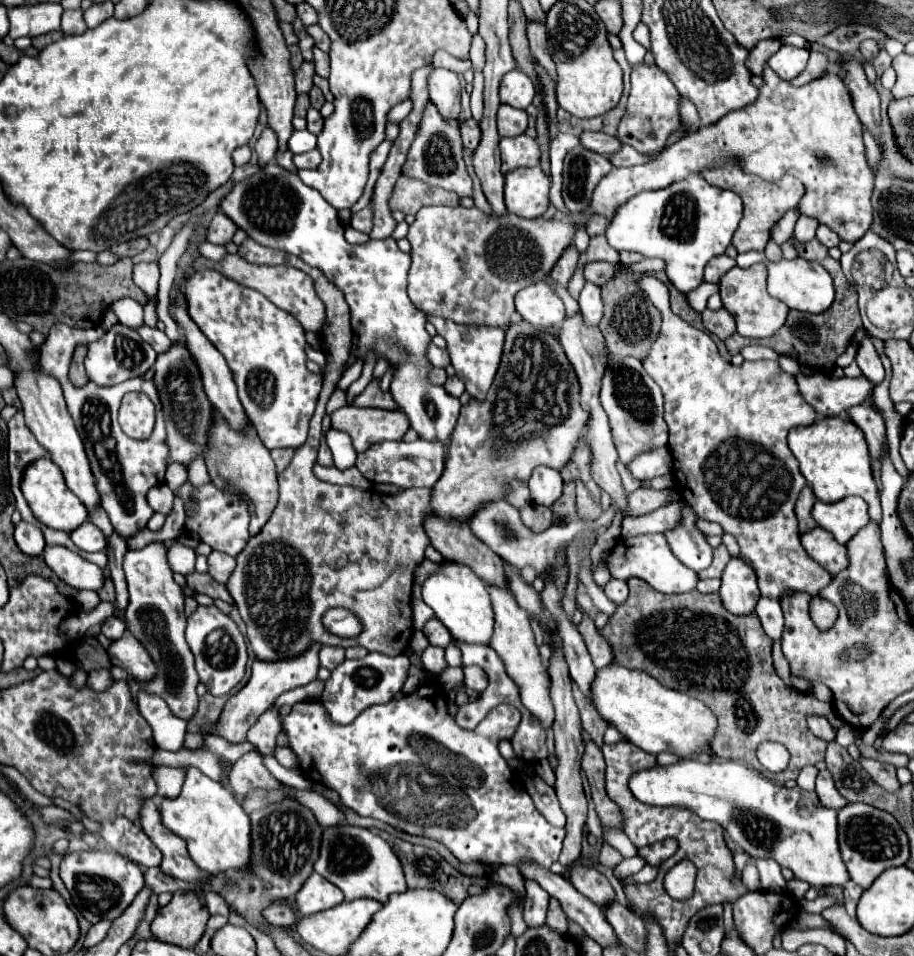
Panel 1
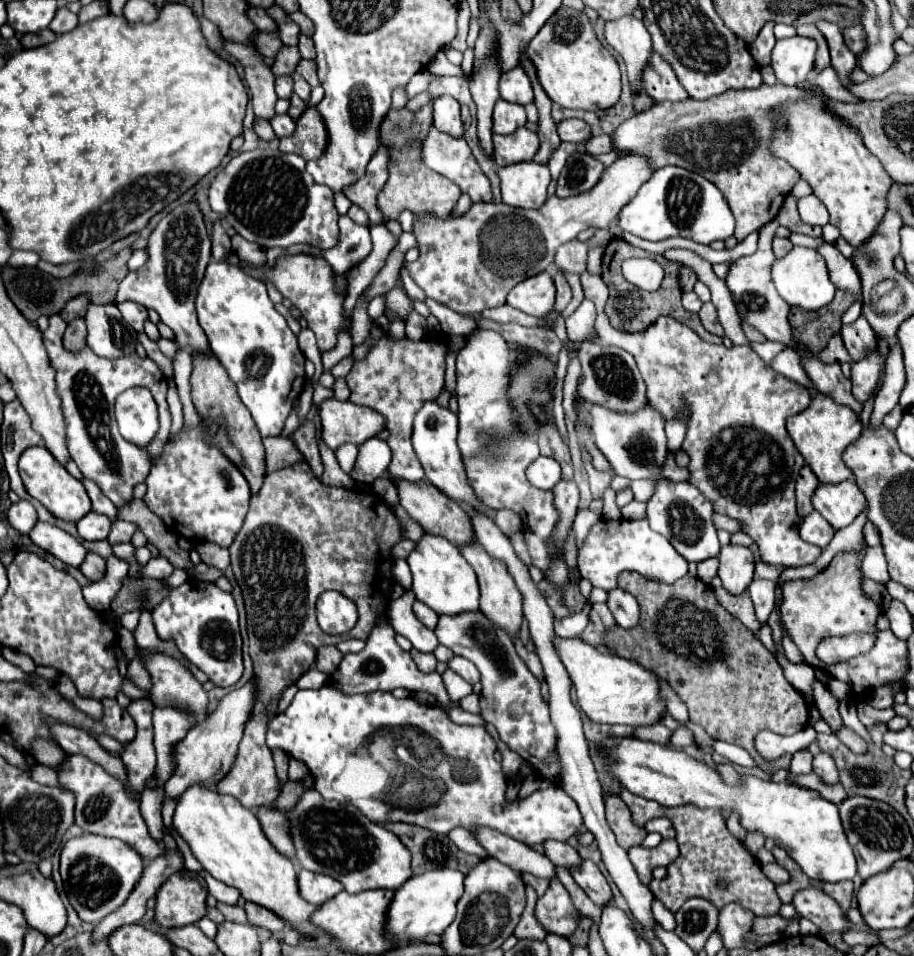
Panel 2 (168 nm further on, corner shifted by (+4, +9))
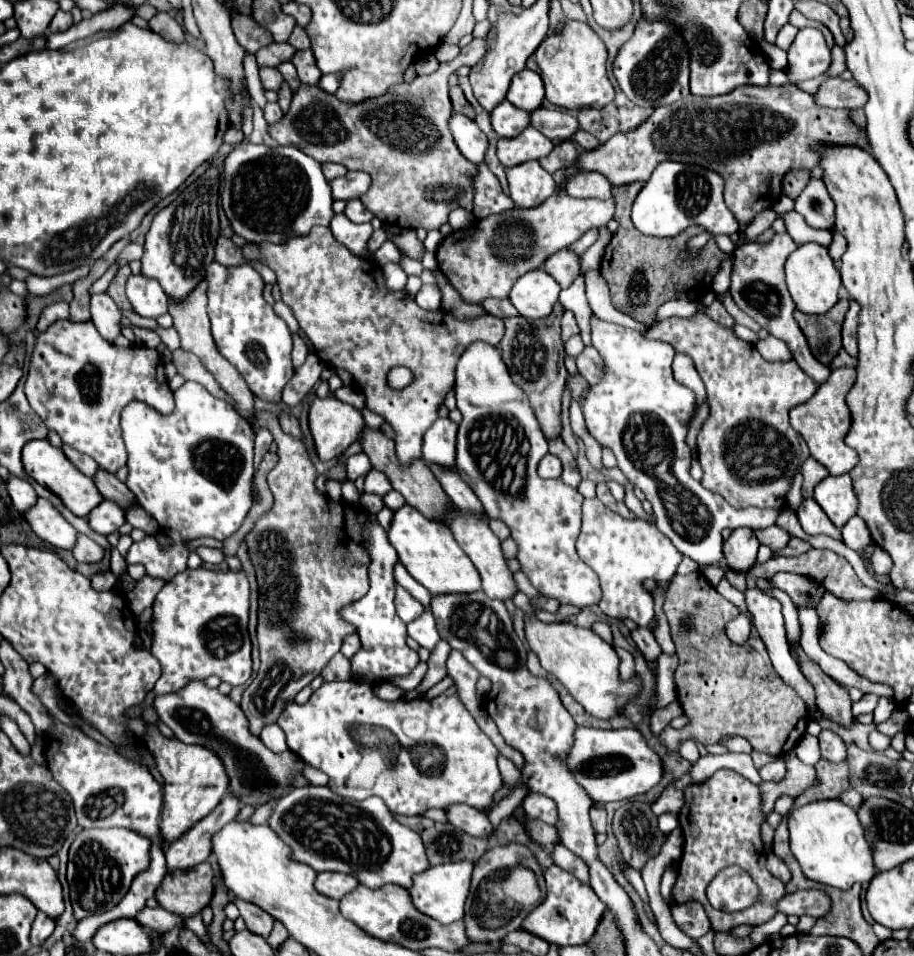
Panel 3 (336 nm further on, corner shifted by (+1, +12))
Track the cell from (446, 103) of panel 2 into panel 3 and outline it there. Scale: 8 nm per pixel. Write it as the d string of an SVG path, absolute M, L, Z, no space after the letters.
M453 113L449 129L453 133L453 139L459 147L459 151L473 163L483 163L485 151L489 147L487 135L475 125L473 119L467 119L465 115Z

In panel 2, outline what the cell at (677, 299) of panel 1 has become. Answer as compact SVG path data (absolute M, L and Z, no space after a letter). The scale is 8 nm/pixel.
M610 240L610 244L606 246L604 250L604 256L602 256L602 278L606 282L606 286L610 288L610 298L606 302L606 316L610 318L610 324L616 328L616 330L622 330L622 332L628 332L628 334L636 334L636 332L644 332L658 316L662 314L668 314L668 316L674 316L676 320L682 320L682 324L690 326L692 330L700 330L704 328L700 324L700 318L698 314L692 314L692 312L686 312L680 298L682 298L682 290L678 286L678 266L680 264L672 264L668 262L668 270L666 272L666 278L660 286L660 290L656 292L644 292L644 290L638 290L634 284L626 282L622 278L622 272L620 272L620 264L628 258L634 258L634 256L652 256L650 252L644 252L640 248L634 248L630 246L626 240Z

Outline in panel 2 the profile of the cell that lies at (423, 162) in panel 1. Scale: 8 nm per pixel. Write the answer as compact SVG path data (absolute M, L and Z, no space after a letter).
M430 126L426 138L422 140L422 164L428 166L430 170L446 176L448 180L452 180L456 186L460 186L462 192L466 192L472 202L490 202L492 194L490 194L490 182L488 178L482 174L482 170L478 168L468 144L464 138L456 138L450 134L440 132L436 126Z

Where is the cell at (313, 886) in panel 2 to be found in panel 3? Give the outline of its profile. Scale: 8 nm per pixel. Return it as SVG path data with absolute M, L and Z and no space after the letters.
M319 873L317 881L315 881L317 891L321 891L323 895L333 897L333 899L345 897L357 885L359 885L359 881L353 875L347 875L347 873Z

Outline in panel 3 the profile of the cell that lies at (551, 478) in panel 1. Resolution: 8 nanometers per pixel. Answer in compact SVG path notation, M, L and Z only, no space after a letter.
M545 455L539 463L539 475L543 479L557 479L561 475L561 461L555 455Z

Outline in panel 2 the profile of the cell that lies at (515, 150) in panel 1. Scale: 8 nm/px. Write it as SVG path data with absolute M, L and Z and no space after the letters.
M518 128L514 134L508 136L494 134L494 160L500 168L532 160L536 150L538 150L538 136L528 128Z

